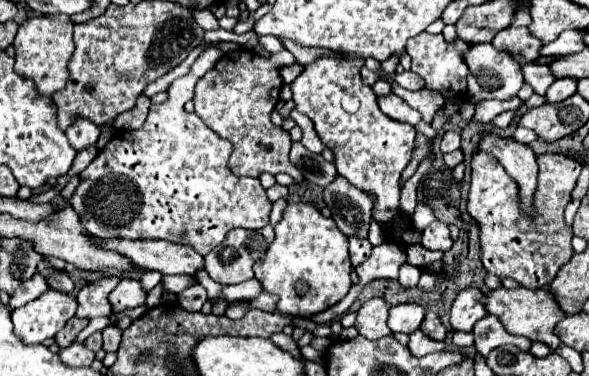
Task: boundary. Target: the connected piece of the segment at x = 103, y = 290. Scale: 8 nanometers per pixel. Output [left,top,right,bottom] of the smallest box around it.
[77,275,121,317]

